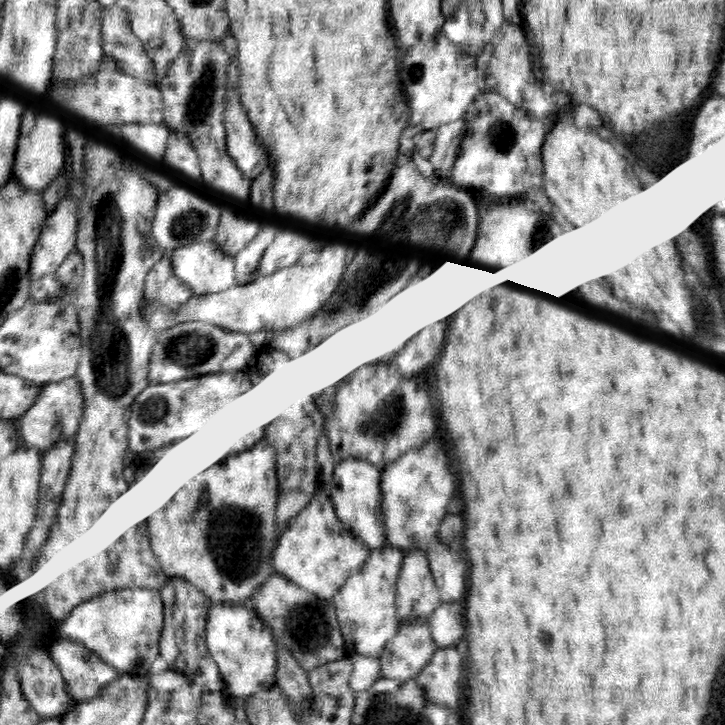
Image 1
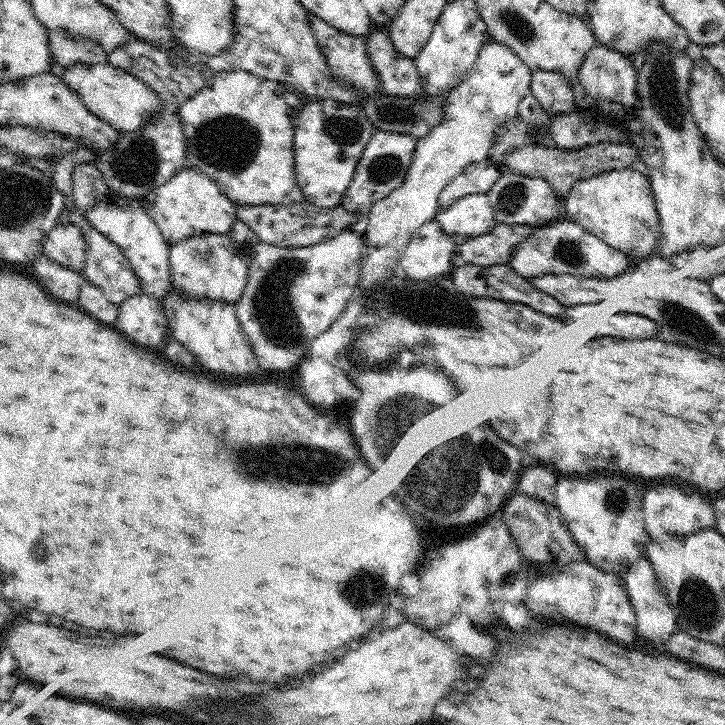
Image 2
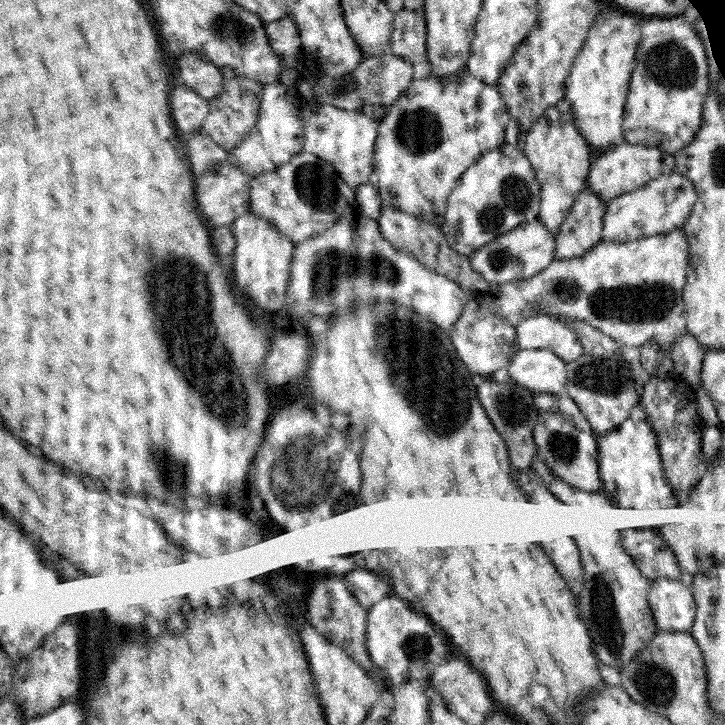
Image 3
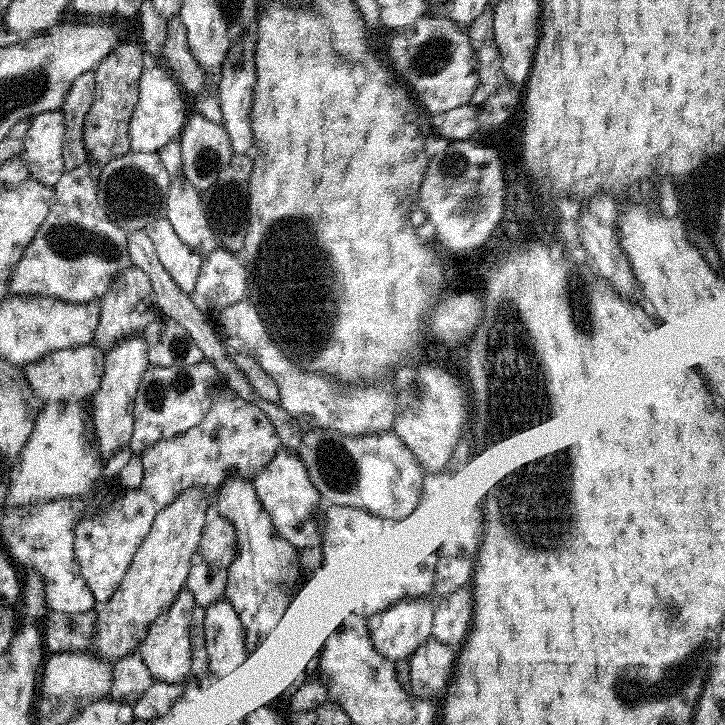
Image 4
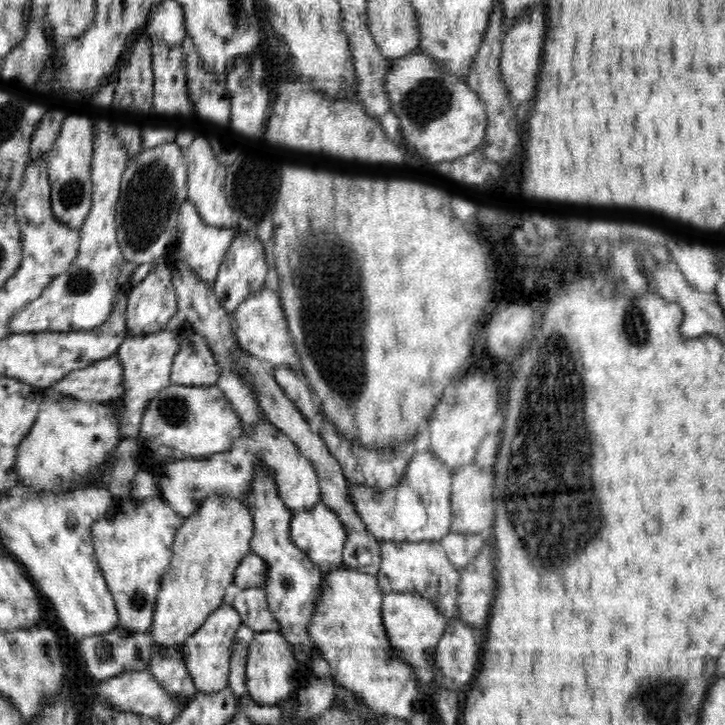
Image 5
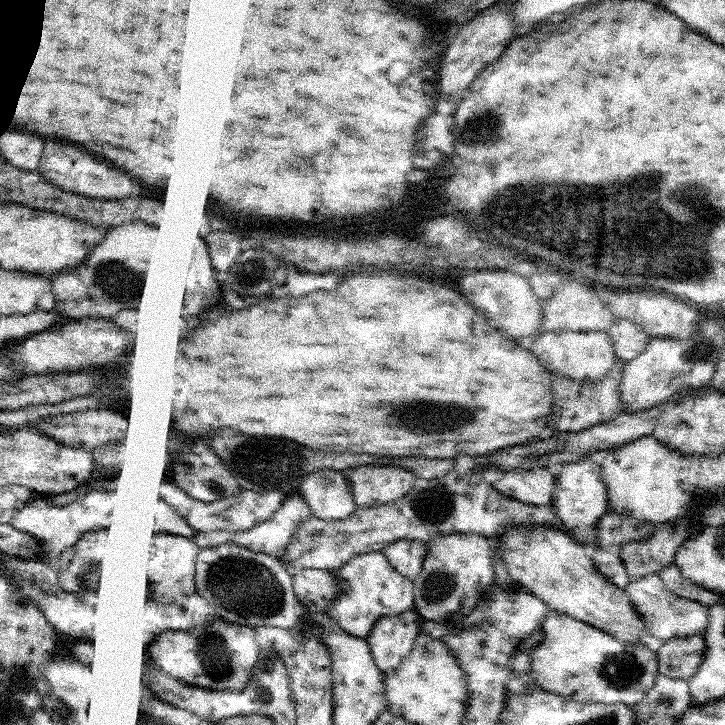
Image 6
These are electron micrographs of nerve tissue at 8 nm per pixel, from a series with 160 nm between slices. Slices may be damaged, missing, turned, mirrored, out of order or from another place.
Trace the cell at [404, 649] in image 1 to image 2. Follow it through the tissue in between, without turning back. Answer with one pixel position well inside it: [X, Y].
[65, 246]

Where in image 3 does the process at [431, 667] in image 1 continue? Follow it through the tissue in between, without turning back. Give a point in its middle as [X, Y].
[187, 110]

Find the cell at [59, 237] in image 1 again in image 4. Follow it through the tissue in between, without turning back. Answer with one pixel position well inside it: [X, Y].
[79, 103]

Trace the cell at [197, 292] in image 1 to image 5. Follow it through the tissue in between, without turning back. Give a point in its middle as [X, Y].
[208, 185]

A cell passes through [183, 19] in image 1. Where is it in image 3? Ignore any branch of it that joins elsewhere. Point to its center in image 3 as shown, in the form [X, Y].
[667, 678]

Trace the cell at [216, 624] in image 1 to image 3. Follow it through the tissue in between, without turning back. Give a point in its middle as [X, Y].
[369, 21]

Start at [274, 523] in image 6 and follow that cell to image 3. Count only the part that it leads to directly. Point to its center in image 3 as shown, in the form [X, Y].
[538, 332]

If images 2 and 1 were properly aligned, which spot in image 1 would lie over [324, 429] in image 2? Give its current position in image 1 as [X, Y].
[477, 326]

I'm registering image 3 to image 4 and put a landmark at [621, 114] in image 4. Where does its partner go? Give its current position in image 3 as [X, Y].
[197, 651]

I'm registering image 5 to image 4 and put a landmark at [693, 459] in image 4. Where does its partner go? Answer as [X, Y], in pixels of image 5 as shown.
[709, 410]

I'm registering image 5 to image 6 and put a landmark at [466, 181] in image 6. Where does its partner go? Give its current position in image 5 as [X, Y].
[590, 346]

